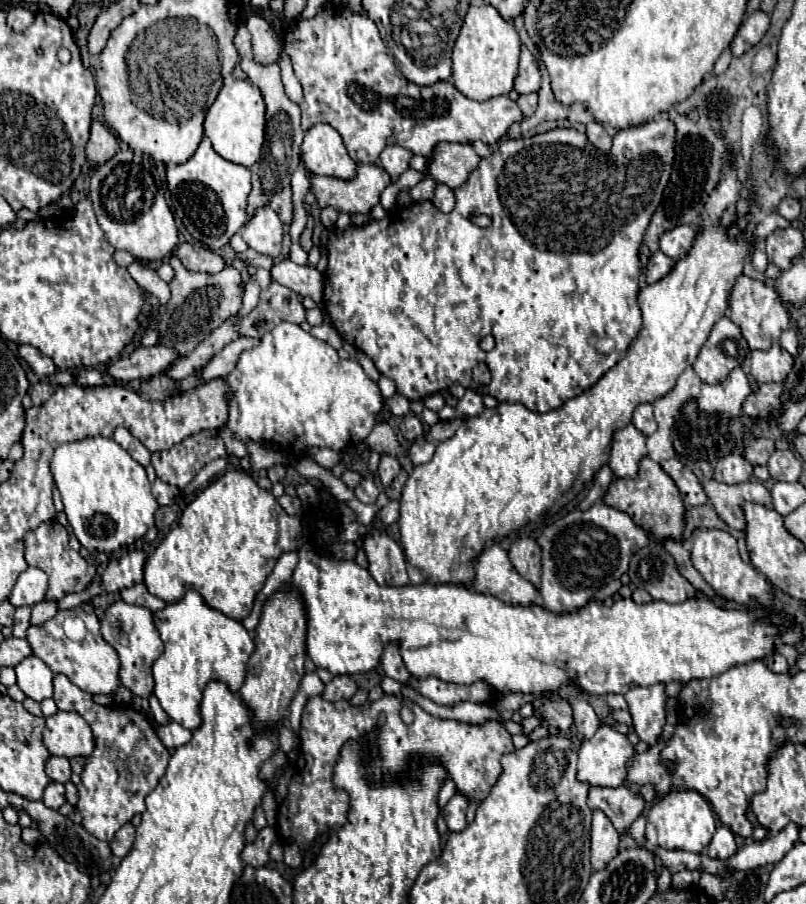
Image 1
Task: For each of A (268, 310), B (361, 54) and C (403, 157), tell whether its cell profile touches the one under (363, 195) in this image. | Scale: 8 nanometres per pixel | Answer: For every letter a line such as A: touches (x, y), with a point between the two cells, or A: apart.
A: apart
B: touches (368, 163)
C: touches (385, 171)

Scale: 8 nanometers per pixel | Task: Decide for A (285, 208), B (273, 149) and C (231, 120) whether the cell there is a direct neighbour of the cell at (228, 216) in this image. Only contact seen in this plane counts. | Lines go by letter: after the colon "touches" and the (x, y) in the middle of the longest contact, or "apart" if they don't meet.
A: apart
B: touches (249, 193)
C: touches (222, 156)

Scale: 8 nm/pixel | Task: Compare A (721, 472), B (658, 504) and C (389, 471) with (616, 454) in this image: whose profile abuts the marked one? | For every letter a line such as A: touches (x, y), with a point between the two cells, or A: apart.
A: apart
B: touches (637, 471)
C: apart

